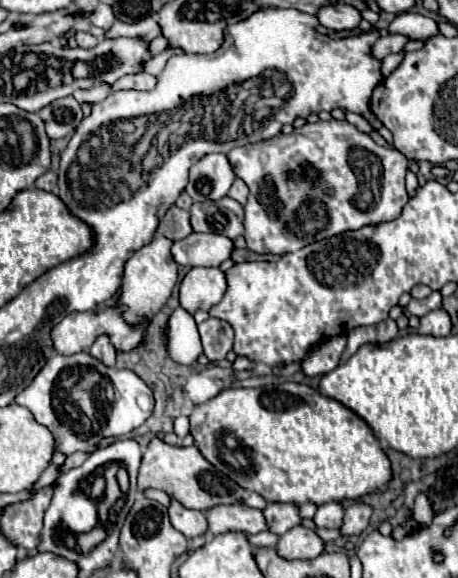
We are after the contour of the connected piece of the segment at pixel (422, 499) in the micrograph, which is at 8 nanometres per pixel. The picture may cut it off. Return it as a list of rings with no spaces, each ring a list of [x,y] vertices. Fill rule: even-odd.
[[[422,491],[422,493],[416,497],[412,517],[414,517],[420,525],[430,525],[432,517],[434,517],[434,511],[432,511],[432,501],[428,499],[428,491]]]

